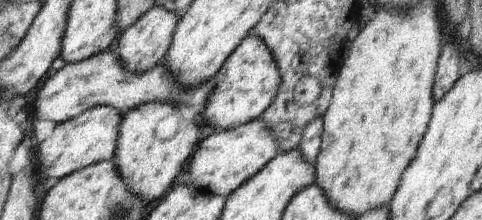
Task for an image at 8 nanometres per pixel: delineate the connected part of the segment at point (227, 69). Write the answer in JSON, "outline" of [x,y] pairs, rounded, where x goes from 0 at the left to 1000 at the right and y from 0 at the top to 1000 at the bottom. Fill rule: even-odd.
{"outline":[[[510,164],[440,355],[444,391],[419,509],[427,564],[467,595],[539,536],[577,418],[579,314],[556,205],[537,164]]]}

